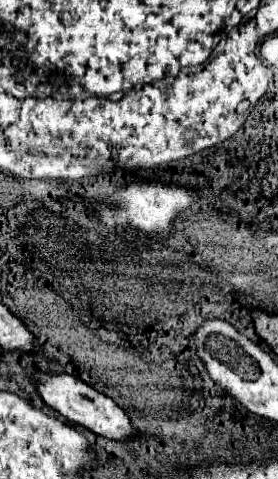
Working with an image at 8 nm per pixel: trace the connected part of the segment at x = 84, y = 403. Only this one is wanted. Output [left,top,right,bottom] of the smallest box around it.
[32,372,134,440]

